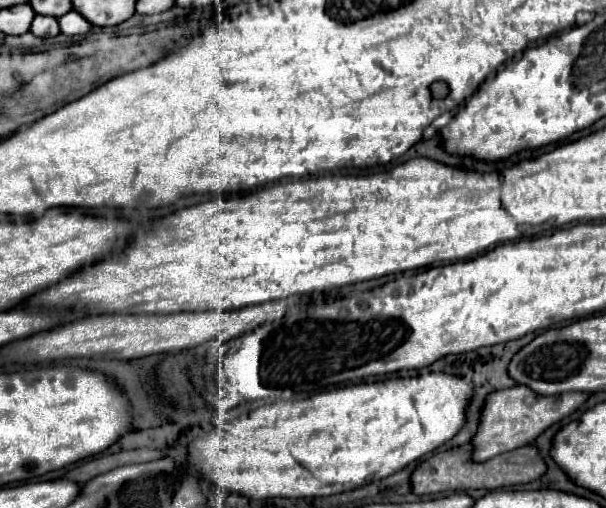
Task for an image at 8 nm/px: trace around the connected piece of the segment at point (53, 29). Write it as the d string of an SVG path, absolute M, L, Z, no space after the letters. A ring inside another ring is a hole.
M35 16L33 24L31 24L31 32L37 38L51 38L59 34L59 24L53 16Z

